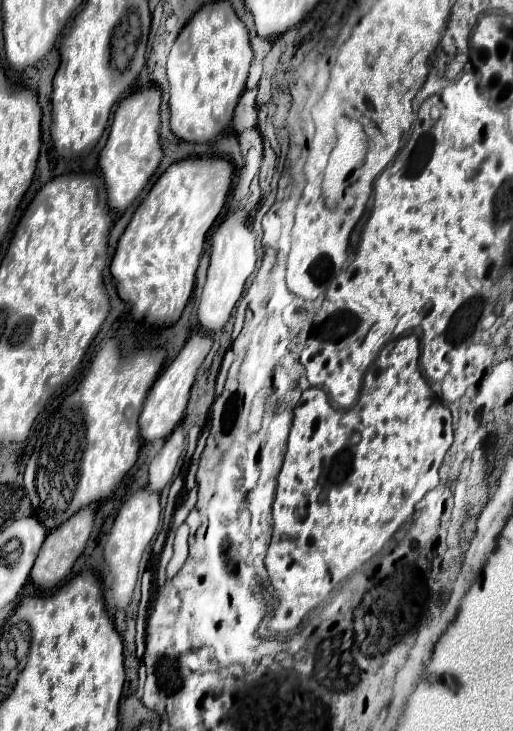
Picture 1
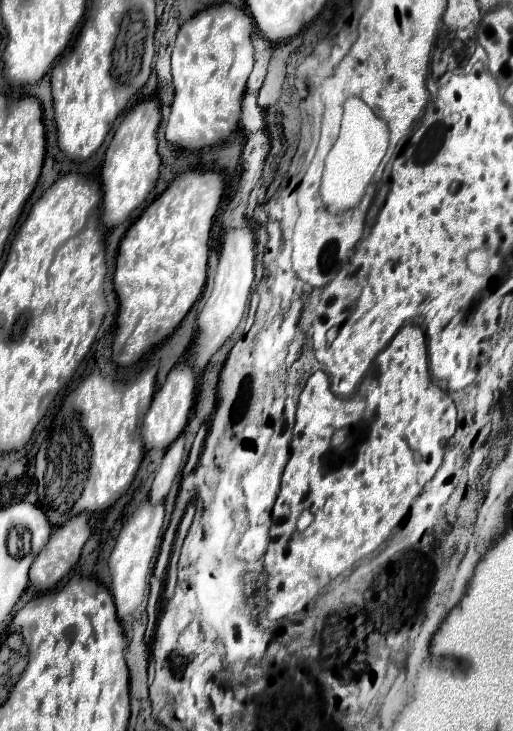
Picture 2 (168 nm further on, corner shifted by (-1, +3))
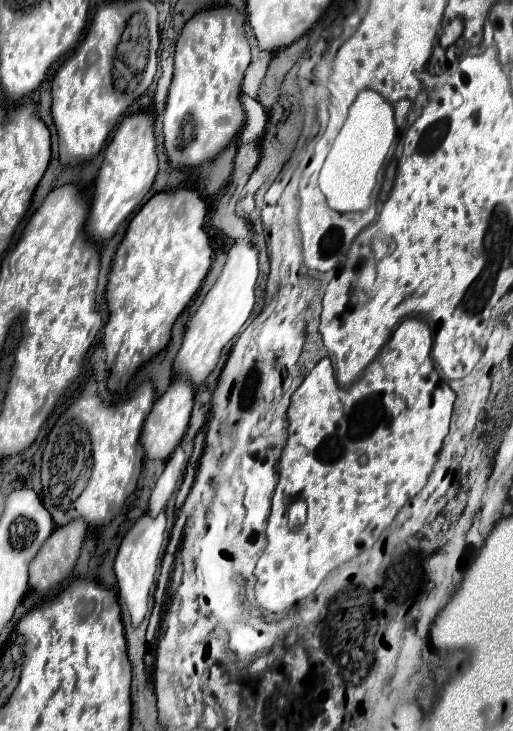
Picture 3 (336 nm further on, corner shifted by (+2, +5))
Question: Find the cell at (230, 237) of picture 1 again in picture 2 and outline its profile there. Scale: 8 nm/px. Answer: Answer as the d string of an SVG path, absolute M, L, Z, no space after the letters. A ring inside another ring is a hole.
M250 228L228 230L222 238L222 250L220 250L218 270L216 270L216 278L214 278L214 288L212 288L212 294L210 294L208 302L204 304L202 312L198 314L198 340L190 354L190 358L194 360L192 364L200 372L206 368L206 364L214 356L214 352L232 336L232 332L236 330L236 326L240 324L240 320L248 308L250 286L254 280L254 256L256 256L254 248L256 248L256 240L254 240L254 232Z

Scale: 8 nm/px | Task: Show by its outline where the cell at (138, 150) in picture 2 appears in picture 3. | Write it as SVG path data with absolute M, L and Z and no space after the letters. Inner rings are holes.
M147 112L127 116L117 128L111 144L105 150L105 160L95 178L91 212L87 218L87 232L95 240L111 240L119 226L129 218L129 214L141 204L145 194L157 174L157 154L155 154L155 134L153 118Z

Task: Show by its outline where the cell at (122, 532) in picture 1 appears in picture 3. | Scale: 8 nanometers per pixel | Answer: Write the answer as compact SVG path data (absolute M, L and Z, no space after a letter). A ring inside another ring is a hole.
M165 512L157 518L149 518L147 514L141 516L133 528L125 534L117 558L115 558L115 576L117 576L117 586L119 586L119 598L121 602L127 604L131 612L133 626L139 626L147 614L147 602L149 602L149 592L155 584L155 574L159 570L159 560L163 550L164 539L166 537L167 518Z

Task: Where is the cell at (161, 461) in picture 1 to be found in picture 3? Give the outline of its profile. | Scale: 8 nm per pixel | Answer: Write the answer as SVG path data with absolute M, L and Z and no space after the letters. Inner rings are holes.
M177 446L177 452L173 452L173 456L167 460L163 474L159 476L159 480L153 488L153 494L149 500L149 516L155 518L159 512L165 510L167 500L175 492L175 486L177 486L177 480L179 480L183 466L185 466L185 452L181 450L181 446Z

